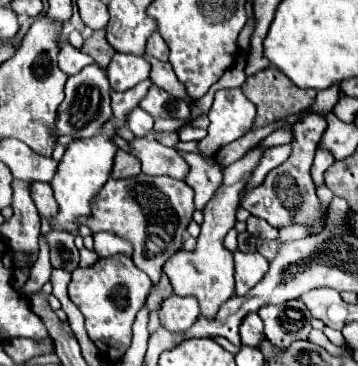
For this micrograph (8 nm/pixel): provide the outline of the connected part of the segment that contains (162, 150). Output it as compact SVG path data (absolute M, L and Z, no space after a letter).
M135 138L131 142L131 154L141 160L141 170L149 176L167 174L177 180L185 180L189 174L189 164L181 158L175 148L163 146L155 138Z

